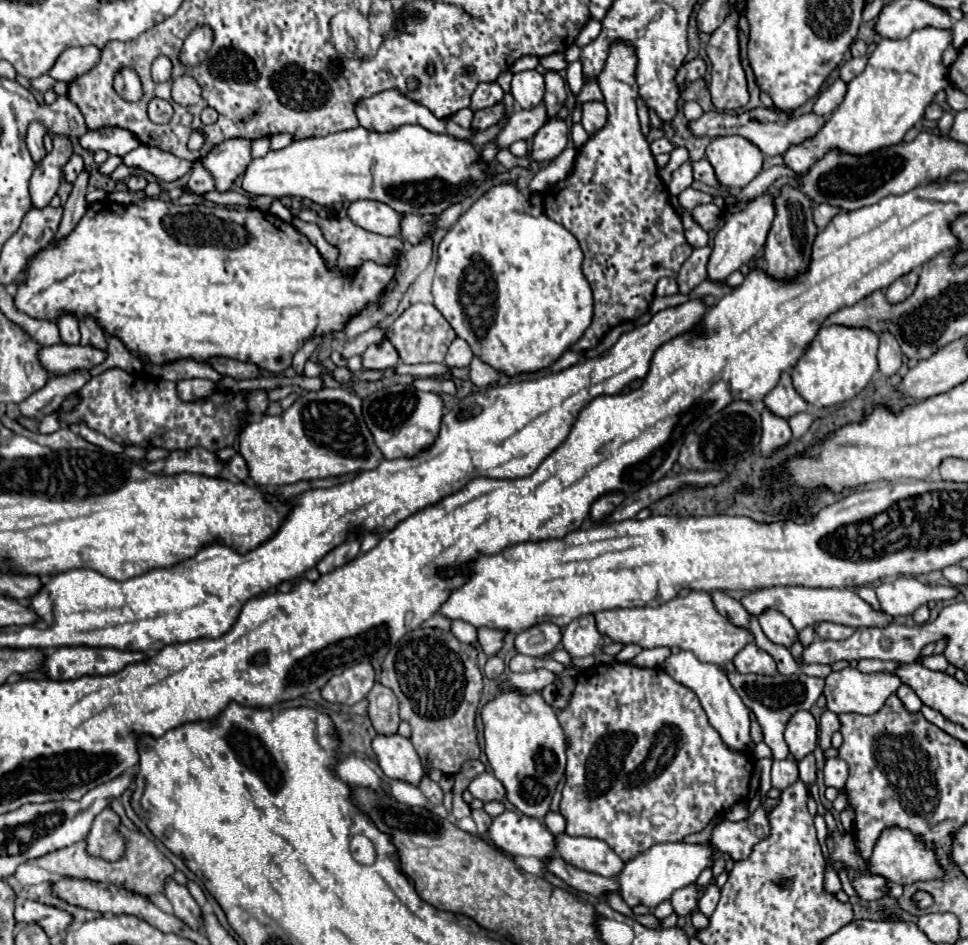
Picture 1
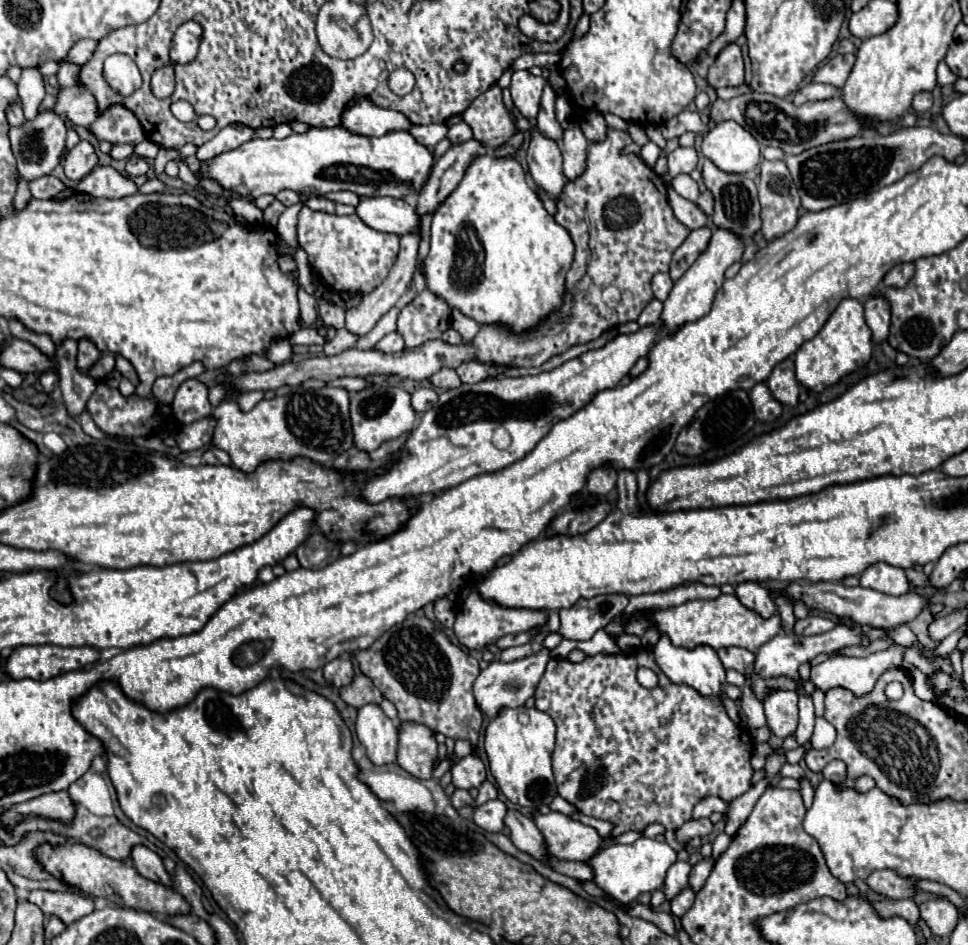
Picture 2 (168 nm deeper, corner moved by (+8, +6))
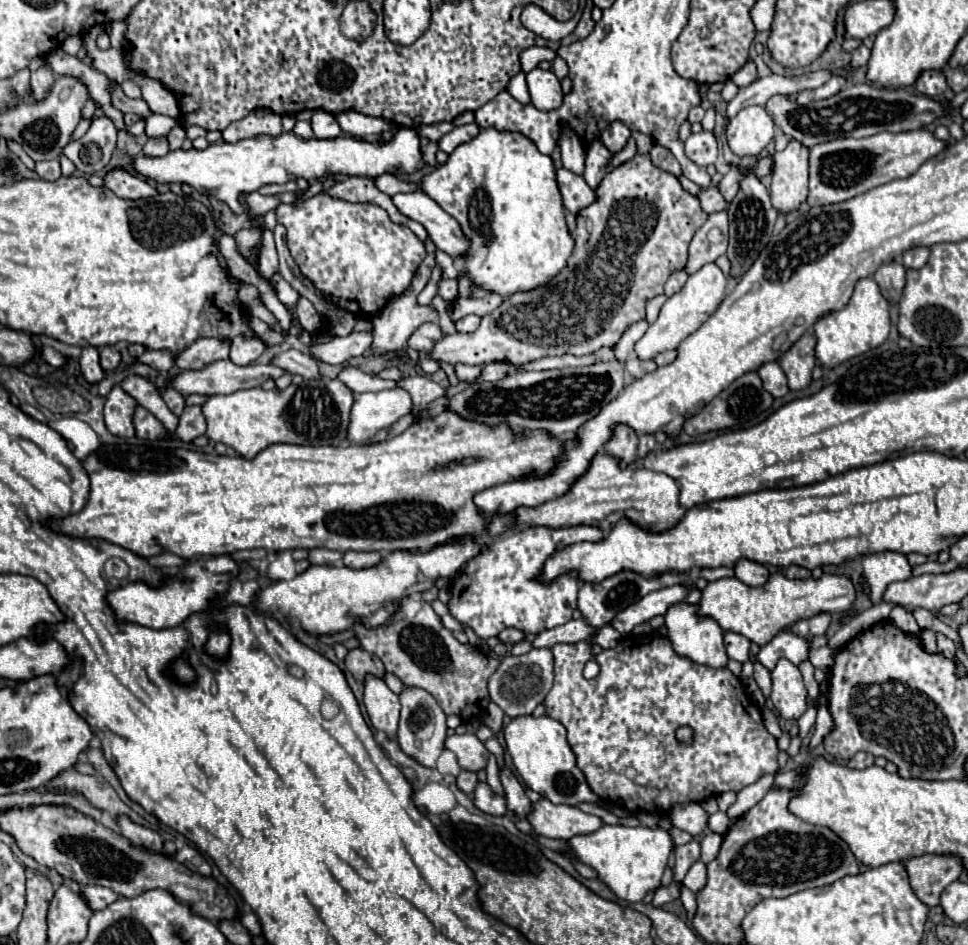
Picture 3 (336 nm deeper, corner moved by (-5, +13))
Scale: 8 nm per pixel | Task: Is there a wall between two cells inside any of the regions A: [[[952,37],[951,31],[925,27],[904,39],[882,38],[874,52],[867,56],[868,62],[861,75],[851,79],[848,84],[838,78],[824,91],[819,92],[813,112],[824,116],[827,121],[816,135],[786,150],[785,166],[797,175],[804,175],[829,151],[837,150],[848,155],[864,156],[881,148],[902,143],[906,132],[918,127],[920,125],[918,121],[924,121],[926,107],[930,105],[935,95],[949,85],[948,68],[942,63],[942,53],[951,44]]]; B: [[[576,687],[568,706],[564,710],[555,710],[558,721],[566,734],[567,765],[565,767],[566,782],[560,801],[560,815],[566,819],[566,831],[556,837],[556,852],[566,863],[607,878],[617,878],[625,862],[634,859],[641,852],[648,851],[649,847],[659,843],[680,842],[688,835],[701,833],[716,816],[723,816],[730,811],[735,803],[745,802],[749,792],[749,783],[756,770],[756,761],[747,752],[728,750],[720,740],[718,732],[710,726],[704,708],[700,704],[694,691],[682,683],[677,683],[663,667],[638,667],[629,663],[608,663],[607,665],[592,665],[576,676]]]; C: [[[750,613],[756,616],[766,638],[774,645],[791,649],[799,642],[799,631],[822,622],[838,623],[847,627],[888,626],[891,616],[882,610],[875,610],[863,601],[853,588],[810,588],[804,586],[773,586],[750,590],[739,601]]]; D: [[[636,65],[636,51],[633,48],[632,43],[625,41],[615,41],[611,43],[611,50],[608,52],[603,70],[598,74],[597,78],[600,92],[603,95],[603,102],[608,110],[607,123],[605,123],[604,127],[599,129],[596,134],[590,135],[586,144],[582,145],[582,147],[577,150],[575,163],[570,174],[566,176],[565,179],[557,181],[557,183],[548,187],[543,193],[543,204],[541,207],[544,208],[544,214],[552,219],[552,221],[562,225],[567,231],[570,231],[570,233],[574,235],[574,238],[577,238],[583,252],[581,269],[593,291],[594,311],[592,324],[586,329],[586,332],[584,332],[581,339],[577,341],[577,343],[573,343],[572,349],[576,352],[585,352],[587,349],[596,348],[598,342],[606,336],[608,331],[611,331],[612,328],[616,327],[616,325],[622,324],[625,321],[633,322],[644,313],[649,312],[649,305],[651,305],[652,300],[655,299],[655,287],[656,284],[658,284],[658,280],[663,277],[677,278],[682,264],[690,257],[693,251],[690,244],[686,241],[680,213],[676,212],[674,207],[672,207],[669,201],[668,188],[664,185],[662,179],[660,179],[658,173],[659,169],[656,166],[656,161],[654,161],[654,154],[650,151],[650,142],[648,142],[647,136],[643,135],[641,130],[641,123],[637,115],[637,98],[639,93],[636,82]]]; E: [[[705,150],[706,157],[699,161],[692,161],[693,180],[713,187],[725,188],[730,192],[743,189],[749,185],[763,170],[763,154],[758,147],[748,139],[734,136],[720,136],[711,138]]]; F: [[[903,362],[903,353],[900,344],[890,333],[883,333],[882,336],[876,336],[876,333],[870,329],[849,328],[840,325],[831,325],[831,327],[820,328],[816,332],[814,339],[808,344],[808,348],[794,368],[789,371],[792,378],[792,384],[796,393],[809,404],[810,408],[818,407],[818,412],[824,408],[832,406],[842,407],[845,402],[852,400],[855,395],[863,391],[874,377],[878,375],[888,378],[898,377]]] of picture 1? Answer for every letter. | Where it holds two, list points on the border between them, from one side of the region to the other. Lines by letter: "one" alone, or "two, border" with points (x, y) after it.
A: two, border (847, 84), (843, 98), (828, 118)
B: two, border (565, 831), (572, 836), (600, 838), (624, 862)
C: two, border (757, 617), (768, 608), (775, 609), (781, 612), (798, 631)
D: one
E: two, border (705, 158), (713, 172), (721, 186)
F: two, border (879, 336), (876, 353), (878, 372)

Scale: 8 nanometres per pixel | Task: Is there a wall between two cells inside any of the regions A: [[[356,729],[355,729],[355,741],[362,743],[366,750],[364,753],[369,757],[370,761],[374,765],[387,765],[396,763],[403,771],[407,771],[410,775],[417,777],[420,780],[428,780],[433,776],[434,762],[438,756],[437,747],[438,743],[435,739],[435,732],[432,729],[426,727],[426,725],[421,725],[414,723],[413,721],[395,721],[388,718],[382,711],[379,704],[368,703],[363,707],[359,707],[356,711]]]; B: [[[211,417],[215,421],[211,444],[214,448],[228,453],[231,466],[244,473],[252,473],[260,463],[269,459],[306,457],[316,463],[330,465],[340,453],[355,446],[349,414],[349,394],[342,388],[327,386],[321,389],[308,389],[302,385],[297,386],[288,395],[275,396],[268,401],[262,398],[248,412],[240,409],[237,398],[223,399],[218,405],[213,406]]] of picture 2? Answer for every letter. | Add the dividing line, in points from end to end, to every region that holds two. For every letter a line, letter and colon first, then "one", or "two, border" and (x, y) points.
A: two, border (397, 721), (397, 742), (395, 762)
B: one

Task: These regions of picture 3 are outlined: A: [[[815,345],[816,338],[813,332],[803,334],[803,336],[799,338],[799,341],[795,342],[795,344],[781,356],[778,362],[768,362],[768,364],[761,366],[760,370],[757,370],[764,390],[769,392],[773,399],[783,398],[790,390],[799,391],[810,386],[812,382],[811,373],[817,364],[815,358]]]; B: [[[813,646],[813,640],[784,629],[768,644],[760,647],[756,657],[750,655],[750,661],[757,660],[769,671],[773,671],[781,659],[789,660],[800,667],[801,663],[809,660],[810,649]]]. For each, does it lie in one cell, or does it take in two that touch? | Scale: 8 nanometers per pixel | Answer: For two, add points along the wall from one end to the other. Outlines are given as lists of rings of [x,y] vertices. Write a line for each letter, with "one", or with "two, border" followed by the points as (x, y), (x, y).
A: two, border (778, 362), (786, 378), (787, 386), (790, 389)
B: one

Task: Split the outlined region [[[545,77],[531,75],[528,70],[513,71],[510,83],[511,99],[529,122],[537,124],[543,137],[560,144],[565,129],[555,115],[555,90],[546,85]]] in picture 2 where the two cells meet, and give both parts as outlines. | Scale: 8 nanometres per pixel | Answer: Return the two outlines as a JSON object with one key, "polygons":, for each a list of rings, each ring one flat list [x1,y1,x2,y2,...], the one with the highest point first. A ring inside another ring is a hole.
{"polygons":[[[528,70,513,71,509,86,513,105,531,123,537,120,546,82,545,77,531,75]],[[545,85,540,102,540,110,537,113,537,131,543,133,543,137,551,138,560,144,565,129,558,123,555,115,555,90,551,85]]]}

